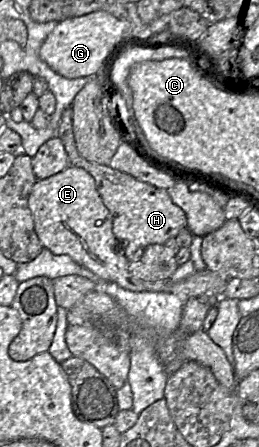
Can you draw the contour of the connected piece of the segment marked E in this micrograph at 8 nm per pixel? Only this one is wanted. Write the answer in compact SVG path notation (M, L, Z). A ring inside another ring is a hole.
M70 165L60 173L37 180L32 187L28 204L33 217L35 231L43 247L49 249L55 255L71 257L76 263L96 274L103 283L117 283L122 288L135 292L166 292L199 297L202 294L223 296L226 285L230 280L208 269L196 271L193 275L181 281L173 281L171 278L146 281L134 276L129 270L128 258L121 251L120 244L113 233L112 217L97 191L95 180L87 171L80 167Z

